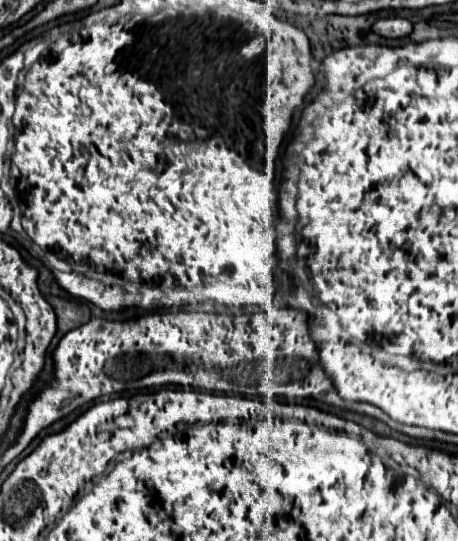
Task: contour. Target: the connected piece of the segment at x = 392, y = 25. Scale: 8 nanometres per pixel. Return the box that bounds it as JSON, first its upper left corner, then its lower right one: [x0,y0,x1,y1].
[373,18,413,38]

